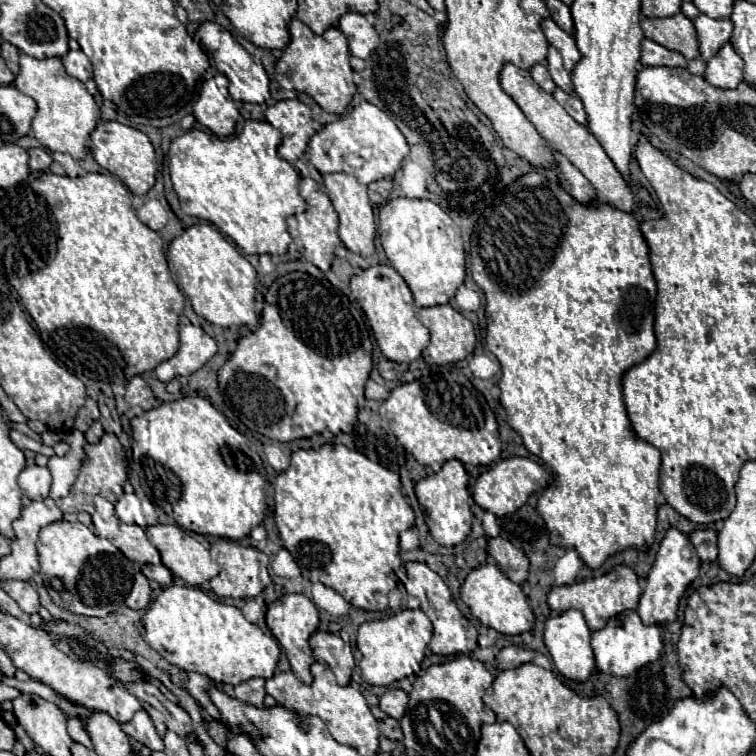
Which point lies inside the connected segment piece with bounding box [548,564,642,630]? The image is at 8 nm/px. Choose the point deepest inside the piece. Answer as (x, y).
(600, 598)

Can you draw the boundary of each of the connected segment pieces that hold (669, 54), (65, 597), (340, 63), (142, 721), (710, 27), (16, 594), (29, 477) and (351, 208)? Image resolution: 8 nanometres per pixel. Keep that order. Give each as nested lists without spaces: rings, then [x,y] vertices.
[[[644,38],[642,40],[642,56],[640,62],[644,66],[678,66],[678,68],[686,68],[688,60],[674,50],[668,50],[664,46],[660,46],[654,40]]]
[[[58,520],[44,526],[36,546],[40,576],[48,594],[54,602],[58,598],[70,612],[84,616],[106,616],[114,612],[116,606],[122,606],[132,590],[136,566],[110,540],[96,536],[80,522]]]
[[[292,18],[288,24],[290,32],[290,42],[282,50],[280,60],[276,62],[274,78],[280,82],[282,88],[286,90],[302,90],[308,96],[312,96],[326,112],[332,114],[342,114],[346,106],[350,104],[356,84],[354,84],[354,70],[350,66],[350,50],[348,50],[348,40],[344,32],[336,26],[328,28],[324,34],[314,34],[304,22],[298,18]]]
[[[146,710],[136,712],[136,716],[134,716],[130,722],[122,724],[122,730],[124,730],[126,734],[130,734],[132,738],[136,738],[140,744],[148,746],[150,750],[162,750],[162,748],[164,748],[164,742],[162,742],[162,738],[156,734],[156,728],[154,728],[150,716],[146,714]]]
[[[700,14],[694,20],[698,42],[700,42],[700,60],[710,60],[724,42],[732,36],[732,20],[716,20],[706,14]]]
[[[6,580],[2,582],[2,590],[14,598],[18,602],[18,606],[26,612],[26,614],[34,614],[40,608],[38,602],[38,592],[30,586],[30,582],[24,580]]]
[[[26,466],[18,474],[18,486],[20,486],[22,494],[26,498],[30,498],[30,500],[44,500],[44,498],[48,498],[50,484],[52,484],[52,476],[50,476],[48,468]]]
[[[324,174],[324,186],[326,194],[330,196],[338,216],[340,216],[340,228],[338,236],[342,238],[344,246],[360,256],[370,256],[374,254],[374,236],[376,236],[376,220],[374,220],[374,210],[368,200],[368,188],[360,184],[354,176],[350,174]]]

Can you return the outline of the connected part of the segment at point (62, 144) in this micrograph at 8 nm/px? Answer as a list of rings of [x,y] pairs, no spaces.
[[[20,54],[20,74],[16,76],[14,86],[26,96],[34,98],[38,104],[38,114],[32,120],[34,138],[50,152],[64,152],[70,154],[74,160],[84,158],[86,142],[90,132],[98,124],[100,110],[86,86],[66,74],[60,58],[38,60],[28,54]]]

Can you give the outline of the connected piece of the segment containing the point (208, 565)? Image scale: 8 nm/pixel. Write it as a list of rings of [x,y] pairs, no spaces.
[[[156,524],[156,526],[148,526],[146,528],[146,536],[148,540],[158,548],[160,556],[162,556],[162,564],[180,580],[184,580],[190,586],[200,586],[204,582],[208,582],[210,578],[216,576],[216,572],[220,572],[220,566],[216,564],[216,560],[212,560],[210,552],[184,528],[176,526],[176,524]]]

